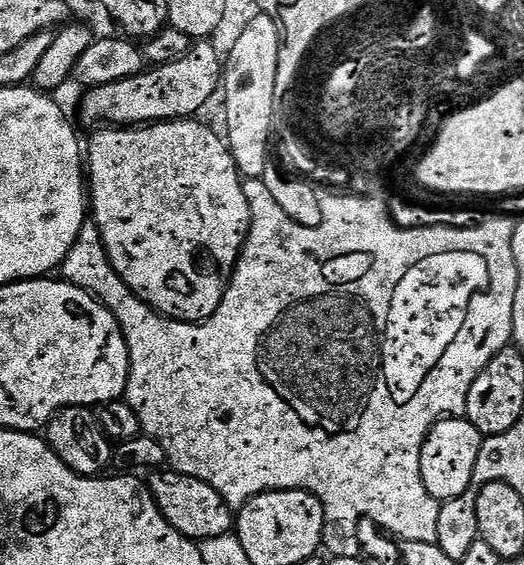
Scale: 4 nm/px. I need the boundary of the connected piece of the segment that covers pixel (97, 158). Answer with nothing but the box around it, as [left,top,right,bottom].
[88,118,250,322]

